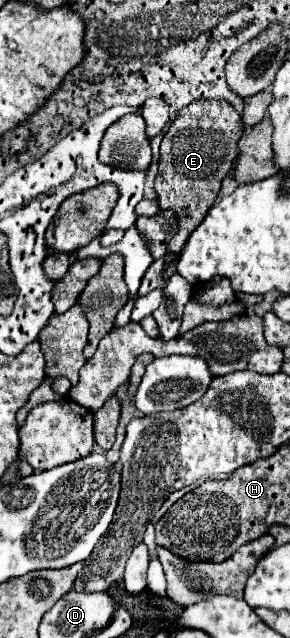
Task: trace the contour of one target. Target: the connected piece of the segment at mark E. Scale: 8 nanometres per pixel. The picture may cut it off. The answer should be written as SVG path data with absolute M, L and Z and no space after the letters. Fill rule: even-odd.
M194 101L184 107L170 123L168 133L160 145L160 161L154 189L158 193L160 211L174 211L178 219L178 231L168 243L164 257L164 271L182 251L192 229L206 217L214 205L222 179L232 171L238 155L236 143L244 133L244 125L234 107L226 101Z

